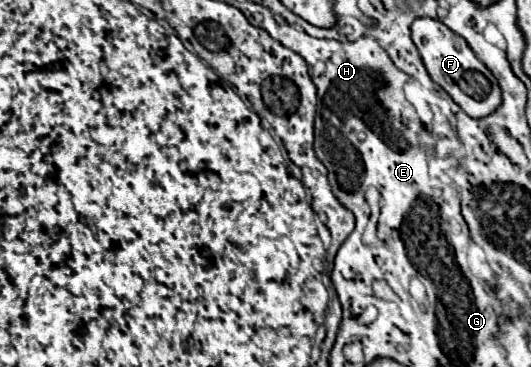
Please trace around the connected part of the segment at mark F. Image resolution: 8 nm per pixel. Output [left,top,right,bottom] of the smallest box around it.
[412,18,502,118]

